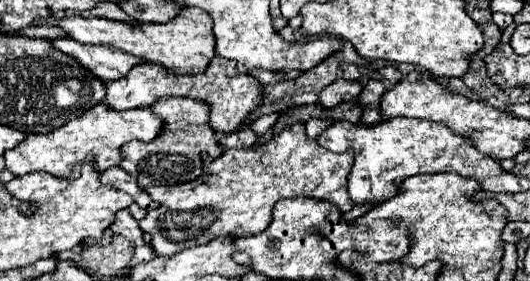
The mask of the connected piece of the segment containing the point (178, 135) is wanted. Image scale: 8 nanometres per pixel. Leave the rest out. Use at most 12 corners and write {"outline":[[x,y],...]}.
{"outline":[[162,98],[164,134],[122,148],[142,188],[204,174],[210,104]]}

